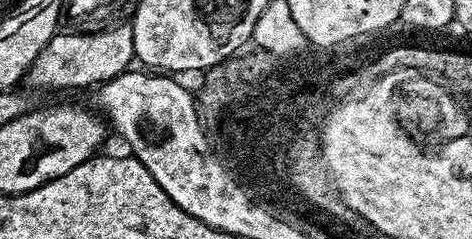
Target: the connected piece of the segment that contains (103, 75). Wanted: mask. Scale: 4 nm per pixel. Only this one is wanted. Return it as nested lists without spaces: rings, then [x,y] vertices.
[[[132,25],[109,26],[106,30],[97,30],[94,34],[64,34],[58,32],[50,42],[45,43],[43,52],[35,56],[29,68],[27,82],[37,90],[81,90],[84,86],[100,87],[102,82],[110,82],[115,76],[124,74],[134,65]]]

